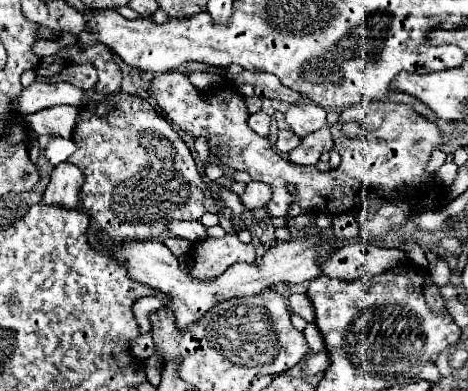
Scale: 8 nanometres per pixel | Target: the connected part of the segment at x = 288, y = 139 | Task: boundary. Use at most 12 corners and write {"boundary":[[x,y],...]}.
{"boundary":[[279,130],[275,148],[283,154],[301,144],[291,130]]}

